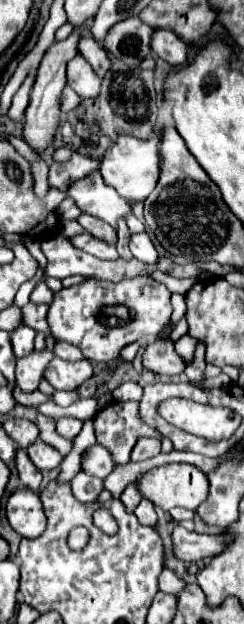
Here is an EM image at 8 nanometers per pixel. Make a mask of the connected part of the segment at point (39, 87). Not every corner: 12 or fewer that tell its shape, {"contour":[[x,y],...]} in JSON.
{"contour":[[91,18],[43,56],[25,110],[23,140],[41,154],[61,120],[65,66]]}

